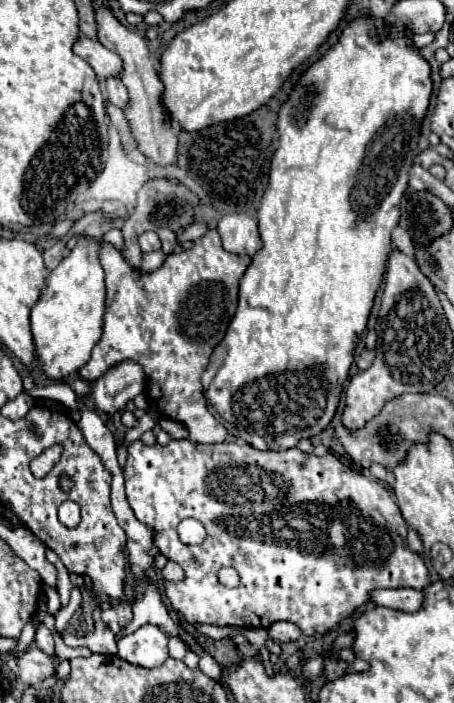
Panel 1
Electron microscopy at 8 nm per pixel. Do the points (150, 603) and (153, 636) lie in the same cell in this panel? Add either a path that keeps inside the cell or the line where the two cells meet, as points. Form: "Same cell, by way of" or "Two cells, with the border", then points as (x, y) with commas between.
Two cells, with the border (117, 640), (134, 633), (142, 625), (147, 624), (157, 625), (169, 636)

